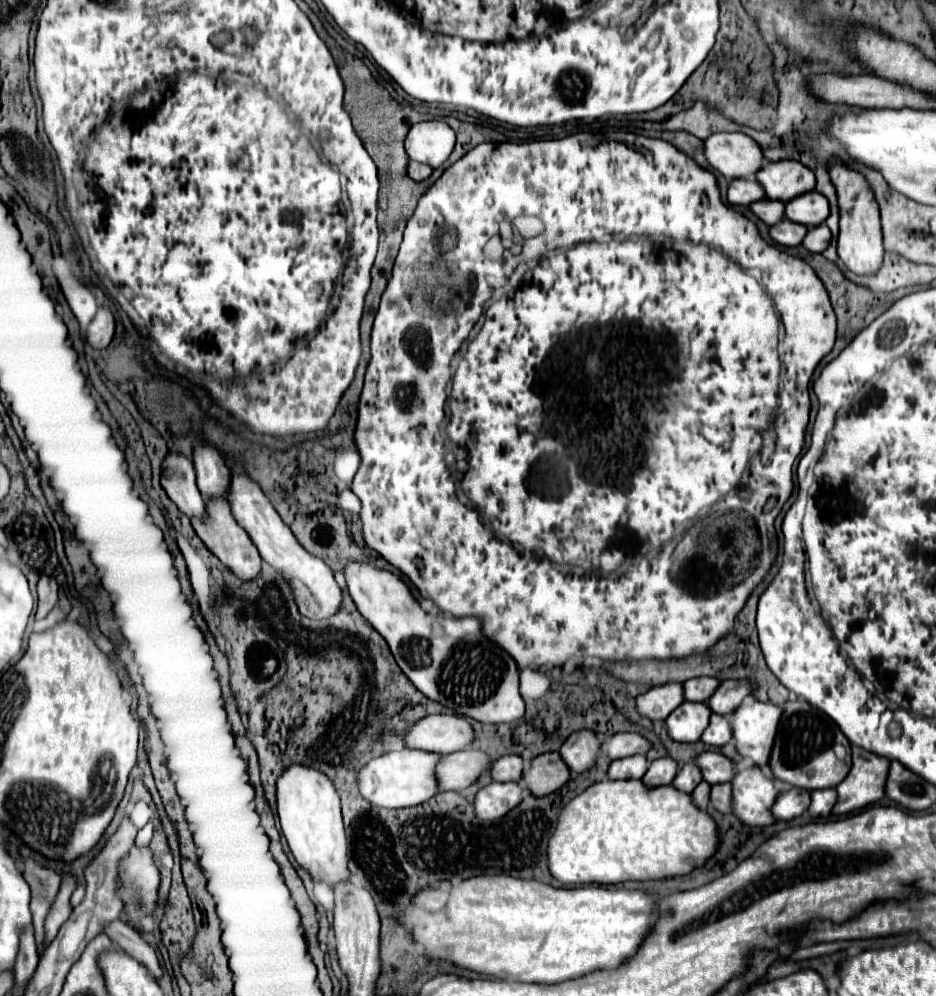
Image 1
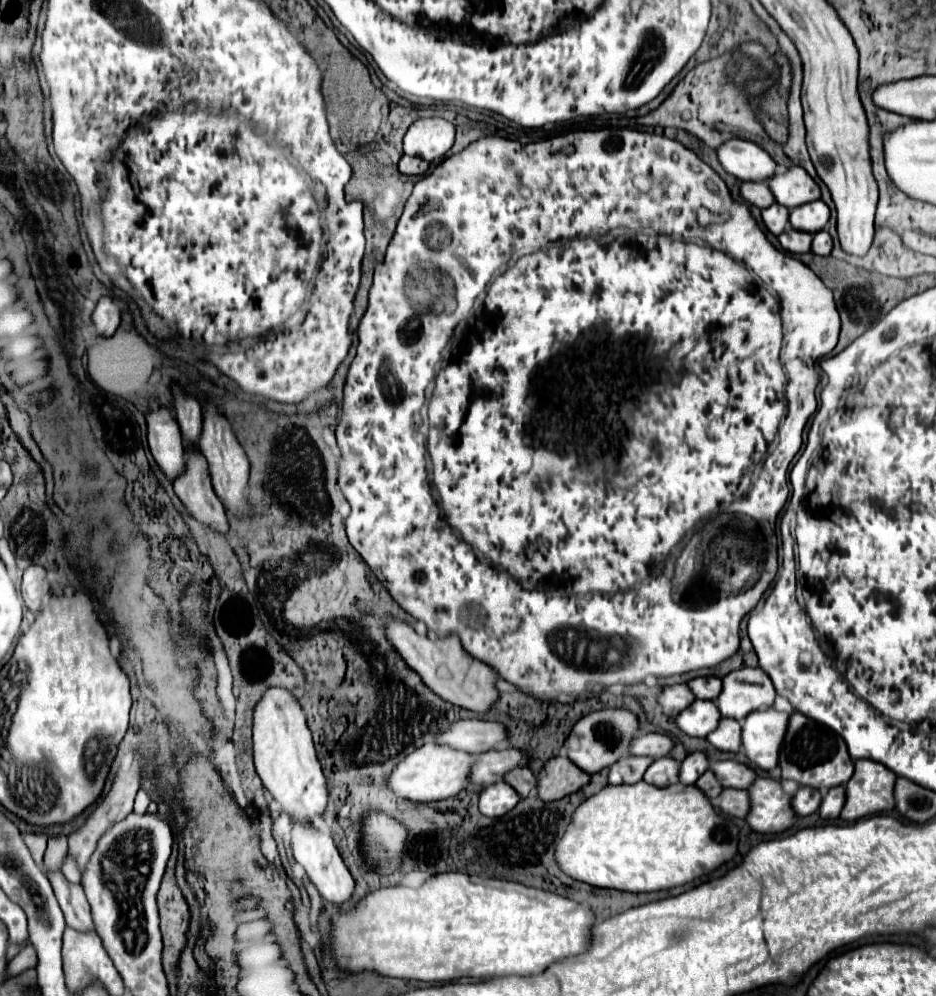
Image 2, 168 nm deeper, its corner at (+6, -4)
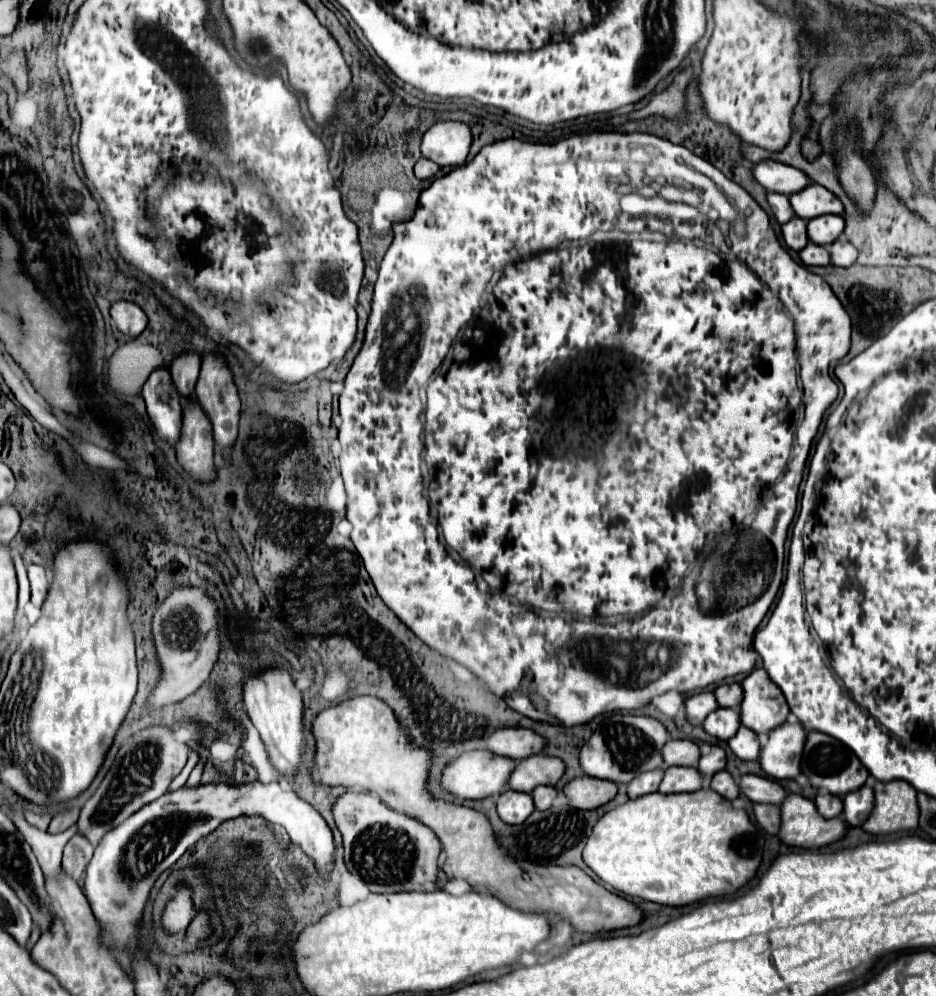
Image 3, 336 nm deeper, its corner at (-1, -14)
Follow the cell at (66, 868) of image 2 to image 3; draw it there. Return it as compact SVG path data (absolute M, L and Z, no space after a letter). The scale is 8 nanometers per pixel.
M74 834L64 848L64 858L62 858L64 872L78 882L90 862L92 854L94 854L94 846L80 834Z

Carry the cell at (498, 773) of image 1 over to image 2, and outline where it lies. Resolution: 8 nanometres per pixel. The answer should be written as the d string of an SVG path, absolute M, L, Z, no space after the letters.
M515 768L509 774L505 774L505 782L511 784L521 798L527 798L527 794L537 786L537 778L529 768Z

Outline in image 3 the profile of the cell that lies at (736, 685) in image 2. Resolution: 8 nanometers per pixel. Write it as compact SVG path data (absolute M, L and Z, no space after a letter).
M754 670L742 682L742 690L744 698L740 704L740 722L746 728L762 734L786 722L788 704L784 702L784 716L782 716L782 692L768 678L766 670Z

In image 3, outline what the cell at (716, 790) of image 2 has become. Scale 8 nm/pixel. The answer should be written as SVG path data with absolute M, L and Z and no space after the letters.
M726 770L716 772L716 774L712 776L710 788L712 788L714 792L718 792L720 796L724 796L726 800L734 800L734 798L738 796L738 784L734 782L734 778L732 778Z

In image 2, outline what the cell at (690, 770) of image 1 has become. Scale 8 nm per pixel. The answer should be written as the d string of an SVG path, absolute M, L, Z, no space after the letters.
M691 752L683 762L681 762L681 774L679 782L681 784L695 784L697 778L709 768L709 758L705 752Z

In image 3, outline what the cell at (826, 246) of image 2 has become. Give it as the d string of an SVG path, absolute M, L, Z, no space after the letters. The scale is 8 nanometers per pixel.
M840 236L828 250L830 250L832 264L842 266L842 268L852 266L856 262L856 256L858 256L858 250L844 236Z

